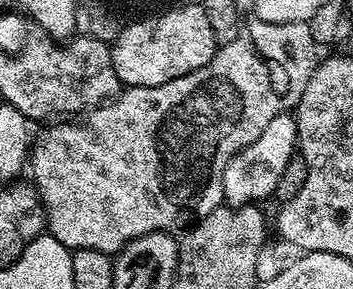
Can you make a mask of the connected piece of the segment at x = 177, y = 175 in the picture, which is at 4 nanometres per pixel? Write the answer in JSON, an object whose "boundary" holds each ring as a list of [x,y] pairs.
{"boundary":[[[254,16],[244,17],[239,23],[237,36],[233,40],[222,43],[216,49],[213,60],[197,68],[197,72],[189,72],[177,80],[169,80],[169,84],[128,86],[120,89],[114,98],[104,102],[103,105],[86,111],[82,120],[59,120],[43,128],[48,130],[41,131],[39,139],[36,137],[30,147],[29,172],[31,170],[30,177],[33,179],[35,189],[39,192],[39,200],[43,203],[46,229],[57,241],[69,248],[100,250],[114,255],[133,238],[155,231],[175,232],[178,226],[187,228],[199,219],[209,216],[209,212],[218,210],[224,205],[221,176],[225,176],[225,164],[229,164],[229,160],[233,160],[233,156],[241,152],[245,144],[253,144],[253,140],[261,136],[261,131],[269,125],[269,120],[273,120],[273,116],[281,116],[296,109],[302,99],[302,93],[305,92],[305,84],[309,84],[315,71],[317,65],[315,53],[317,53],[317,47],[307,23],[273,24]]]}

